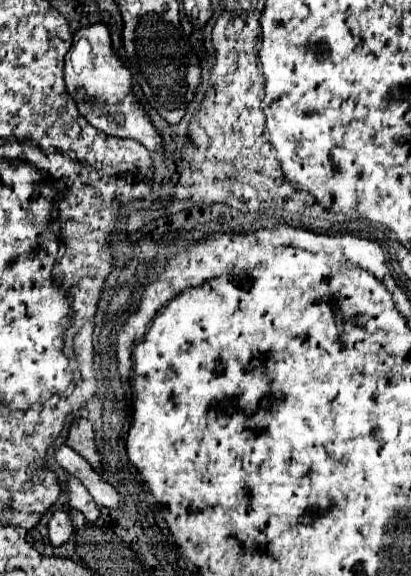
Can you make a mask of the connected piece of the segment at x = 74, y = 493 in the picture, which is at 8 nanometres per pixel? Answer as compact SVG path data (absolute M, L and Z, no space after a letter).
M69 478L69 504L71 504L71 508L83 512L83 516L89 522L95 522L101 514L97 504L93 502L91 494L87 492L87 488L77 478Z

